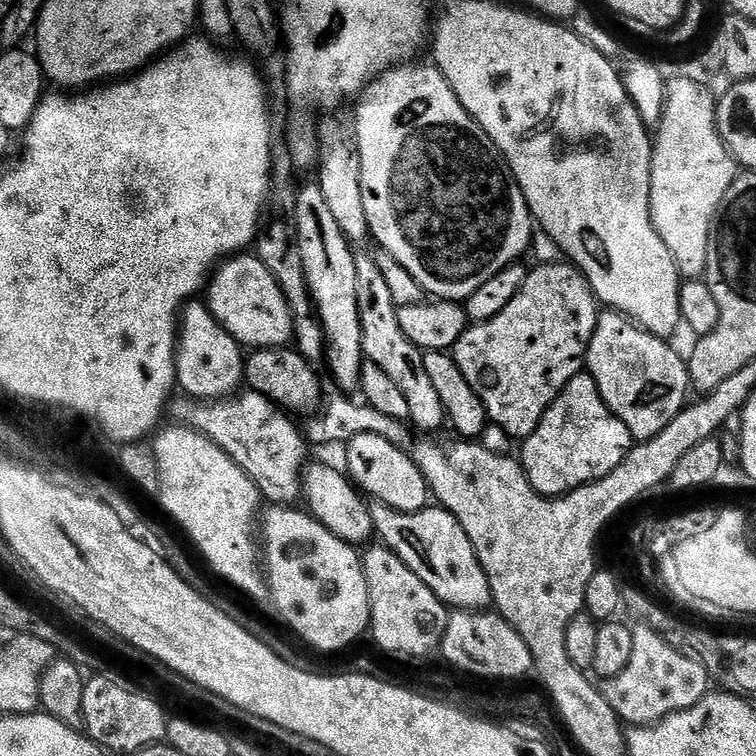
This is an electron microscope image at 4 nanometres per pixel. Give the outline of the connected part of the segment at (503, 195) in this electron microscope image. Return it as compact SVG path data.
M409 62L389 68L383 76L373 80L359 97L360 105L356 108L354 135L356 144L360 147L362 162L362 203L366 209L366 222L371 239L373 241L376 239L375 243L379 247L390 250L390 254L394 254L394 258L398 258L398 262L402 262L402 266L406 266L406 270L414 274L414 278L429 297L439 298L441 301L464 302L484 282L489 282L490 278L494 278L504 268L515 265L520 260L519 256L529 251L534 233L534 221L519 182L512 176L507 160L494 146L486 130L482 130L482 126L474 122L474 118L465 110L462 102L458 102L450 82L446 82L439 68L435 66L427 68L424 64L416 63Z

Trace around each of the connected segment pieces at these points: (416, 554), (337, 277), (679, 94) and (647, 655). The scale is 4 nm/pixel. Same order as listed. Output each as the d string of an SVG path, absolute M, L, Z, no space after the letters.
M373 503L370 518L375 535L385 548L395 552L441 602L452 610L484 610L492 604L490 582L486 570L478 562L478 554L458 518L439 506L420 508L416 512L400 512L388 504Z
M312 182L296 194L296 245L300 251L307 286L324 328L326 364L344 392L359 387L364 361L361 346L361 320L358 318L357 264L353 245L344 237L342 226L334 219L319 183Z
M669 80L664 97L664 113L659 128L654 132L652 146L652 177L650 178L650 214L654 230L666 242L666 250L675 258L683 279L703 277L706 258L710 250L712 223L726 190L736 181L738 165L716 129L717 97L711 96L699 80Z
M637 623L632 628L634 651L622 674L603 681L602 691L614 714L628 726L647 728L670 714L694 706L710 691L708 672L695 656L680 652L666 642L648 624Z

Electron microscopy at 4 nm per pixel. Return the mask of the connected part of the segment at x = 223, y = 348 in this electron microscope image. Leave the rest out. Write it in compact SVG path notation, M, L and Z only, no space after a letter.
M196 298L189 300L178 320L176 383L185 397L211 402L233 395L244 384L246 356L242 345L213 318L207 303L198 301Z

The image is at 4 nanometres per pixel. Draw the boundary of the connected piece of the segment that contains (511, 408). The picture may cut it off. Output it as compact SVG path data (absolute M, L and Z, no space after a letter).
M568 262L541 263L529 271L520 291L492 320L473 323L458 338L454 359L466 382L482 398L489 421L508 436L534 434L558 394L585 367L588 343L596 329L598 301L579 268Z

